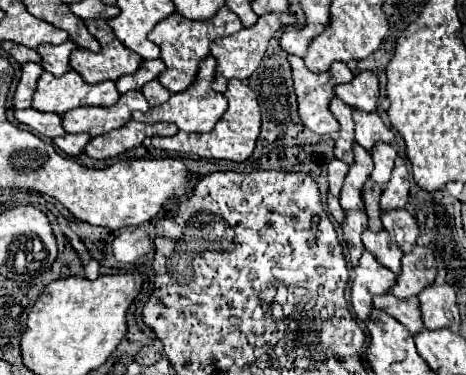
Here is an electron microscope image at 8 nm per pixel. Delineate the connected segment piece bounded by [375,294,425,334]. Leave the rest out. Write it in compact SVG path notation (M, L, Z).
M387 294L383 298L375 298L375 308L387 312L389 316L393 316L397 322L401 322L411 334L419 334L425 324L421 318L421 308L419 308L419 300L417 298L409 298L409 300L399 300L393 294Z

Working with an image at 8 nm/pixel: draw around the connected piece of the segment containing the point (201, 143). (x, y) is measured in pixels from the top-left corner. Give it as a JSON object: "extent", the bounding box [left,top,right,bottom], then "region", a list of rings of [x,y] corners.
{"extent":[151,80,261,162],"region":[[[231,80],[229,88],[225,92],[225,98],[229,100],[229,110],[225,116],[215,124],[211,132],[205,134],[187,134],[187,132],[177,132],[175,136],[169,138],[151,138],[153,146],[159,150],[169,150],[169,152],[181,152],[181,154],[197,154],[201,158],[215,158],[215,160],[233,160],[233,162],[245,162],[257,144],[257,138],[261,134],[261,112],[259,112],[259,102],[257,94],[241,80]]]}

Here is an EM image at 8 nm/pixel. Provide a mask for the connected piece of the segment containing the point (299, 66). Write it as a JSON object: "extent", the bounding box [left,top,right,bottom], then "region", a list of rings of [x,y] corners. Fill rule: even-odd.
{"extent":[289,56,353,136],"region":[[[289,56],[291,68],[293,68],[293,82],[295,82],[295,94],[297,94],[297,104],[299,104],[299,118],[303,120],[303,124],[321,136],[337,136],[339,134],[339,122],[335,122],[331,110],[329,110],[329,102],[335,98],[335,86],[339,84],[347,84],[353,80],[353,72],[347,68],[345,62],[333,62],[331,70],[327,70],[327,74],[315,74],[311,70],[307,70],[305,62],[301,58]]]}

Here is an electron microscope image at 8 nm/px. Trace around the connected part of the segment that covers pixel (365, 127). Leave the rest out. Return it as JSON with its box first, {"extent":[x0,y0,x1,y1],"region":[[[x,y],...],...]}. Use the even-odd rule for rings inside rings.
{"extent":[353,110,395,152],"region":[[[355,110],[353,112],[353,120],[355,120],[355,140],[357,140],[357,144],[363,146],[369,152],[379,142],[391,144],[395,140],[393,130],[389,126],[385,126],[385,122],[375,112],[367,114],[367,112]]]}

